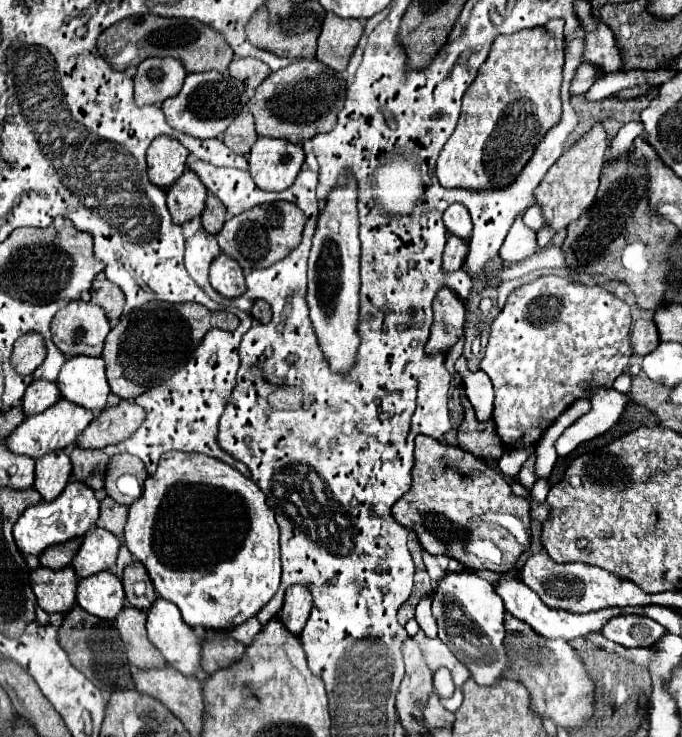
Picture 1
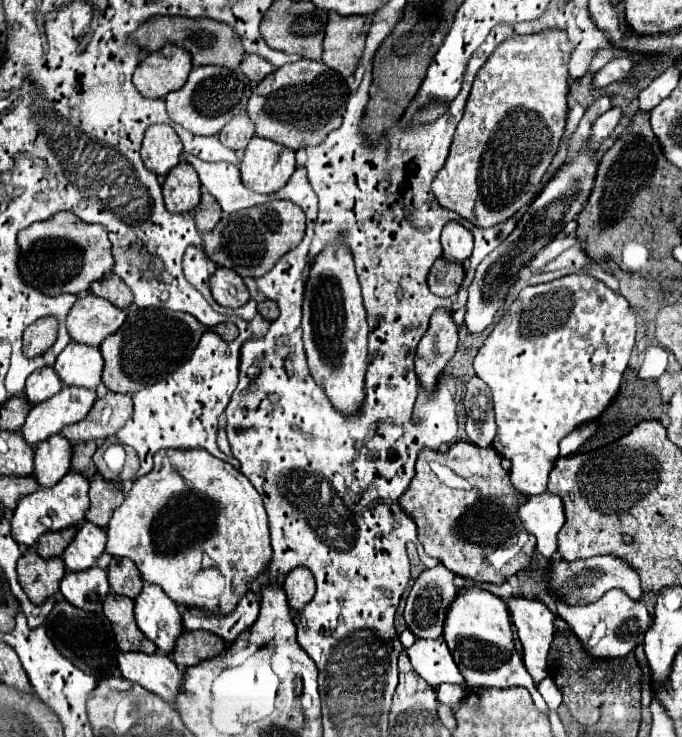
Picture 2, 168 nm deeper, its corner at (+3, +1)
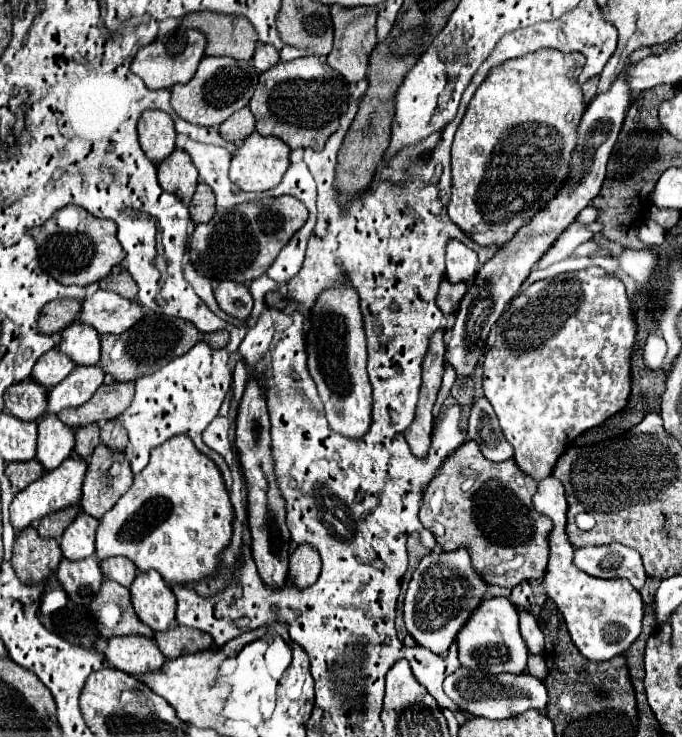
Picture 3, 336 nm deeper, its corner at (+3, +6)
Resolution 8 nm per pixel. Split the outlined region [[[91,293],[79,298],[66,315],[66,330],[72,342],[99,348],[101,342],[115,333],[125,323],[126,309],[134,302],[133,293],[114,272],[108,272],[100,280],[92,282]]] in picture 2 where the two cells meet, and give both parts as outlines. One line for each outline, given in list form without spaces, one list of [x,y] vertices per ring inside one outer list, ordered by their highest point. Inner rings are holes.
[[[113,271],[105,274],[100,280],[92,282],[90,291],[94,296],[109,300],[113,306],[123,311],[126,311],[129,305],[134,302],[131,290]]]
[[[92,293],[79,298],[66,315],[66,330],[72,342],[99,348],[101,342],[125,323],[123,311]]]

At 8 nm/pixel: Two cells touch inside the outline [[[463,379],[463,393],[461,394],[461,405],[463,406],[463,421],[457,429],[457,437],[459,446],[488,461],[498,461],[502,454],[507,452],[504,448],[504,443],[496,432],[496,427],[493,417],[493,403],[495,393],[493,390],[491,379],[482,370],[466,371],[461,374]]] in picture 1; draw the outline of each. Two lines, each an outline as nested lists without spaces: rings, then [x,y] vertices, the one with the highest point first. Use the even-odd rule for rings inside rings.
[[[482,370],[466,371],[461,376],[463,393],[472,405],[476,419],[481,422],[492,420],[495,393],[491,379]]]
[[[461,394],[461,405],[463,406],[463,421],[457,429],[459,446],[488,461],[498,461],[502,454],[507,452],[504,443],[496,432],[494,420],[481,422],[476,419],[474,409],[466,398]]]

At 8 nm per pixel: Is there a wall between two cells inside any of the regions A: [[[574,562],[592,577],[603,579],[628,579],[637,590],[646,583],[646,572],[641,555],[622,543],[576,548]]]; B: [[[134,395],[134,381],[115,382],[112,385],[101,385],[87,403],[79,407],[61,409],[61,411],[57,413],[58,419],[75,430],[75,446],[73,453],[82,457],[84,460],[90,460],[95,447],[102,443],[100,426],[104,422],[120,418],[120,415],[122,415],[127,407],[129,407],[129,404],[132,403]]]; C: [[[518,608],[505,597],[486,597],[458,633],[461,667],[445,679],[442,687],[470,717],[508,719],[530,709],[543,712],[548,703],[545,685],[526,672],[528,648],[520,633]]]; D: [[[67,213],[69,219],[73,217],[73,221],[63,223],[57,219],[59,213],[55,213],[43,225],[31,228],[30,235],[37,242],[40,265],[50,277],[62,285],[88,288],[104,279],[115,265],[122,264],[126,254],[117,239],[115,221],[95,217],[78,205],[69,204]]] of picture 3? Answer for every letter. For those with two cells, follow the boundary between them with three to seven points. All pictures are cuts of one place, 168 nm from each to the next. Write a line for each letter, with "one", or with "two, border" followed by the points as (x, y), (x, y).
A: one
B: two, border (101, 424), (90, 422), (74, 428)
C: two, border (461, 666), (468, 666), (492, 674), (526, 672)
D: one

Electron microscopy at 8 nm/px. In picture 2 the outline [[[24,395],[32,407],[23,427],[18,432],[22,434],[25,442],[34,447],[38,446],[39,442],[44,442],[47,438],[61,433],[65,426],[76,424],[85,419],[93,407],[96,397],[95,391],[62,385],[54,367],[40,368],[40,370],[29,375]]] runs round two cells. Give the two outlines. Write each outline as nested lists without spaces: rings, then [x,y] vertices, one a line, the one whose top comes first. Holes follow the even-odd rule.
[[[54,367],[40,368],[27,378],[24,395],[33,407],[58,394],[63,389]]]
[[[63,385],[58,394],[31,407],[18,432],[25,442],[36,447],[39,442],[61,433],[65,426],[85,419],[95,403],[95,397],[95,391]]]

